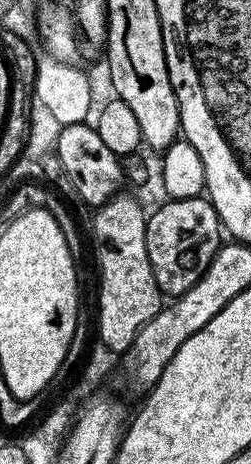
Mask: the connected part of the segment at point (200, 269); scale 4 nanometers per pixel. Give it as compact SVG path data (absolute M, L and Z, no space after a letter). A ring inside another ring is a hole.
M208 197L179 198L166 201L166 206L161 206L157 211L148 215L145 223L145 239L147 240L147 256L153 269L153 275L157 281L157 289L162 295L180 296L185 294L199 279L211 264L218 250L223 245L223 227L215 208Z

